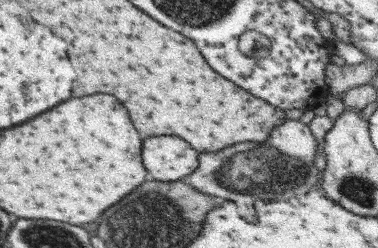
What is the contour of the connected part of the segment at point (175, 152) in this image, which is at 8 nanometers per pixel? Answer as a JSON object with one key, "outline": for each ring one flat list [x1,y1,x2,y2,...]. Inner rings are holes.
{"outline":[[148,137,142,141,142,165,156,181,183,180,198,165,192,151,178,137]]}

